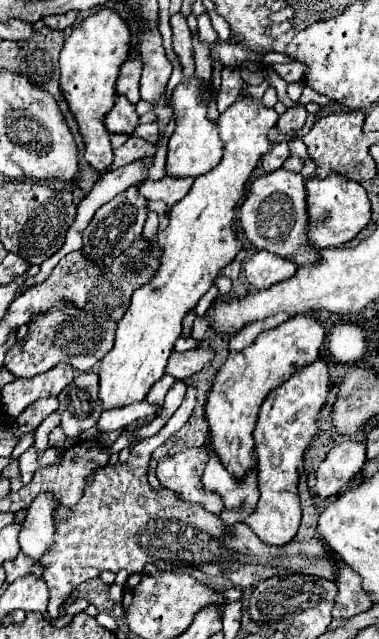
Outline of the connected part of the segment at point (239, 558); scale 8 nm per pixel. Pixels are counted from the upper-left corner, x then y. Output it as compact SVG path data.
M159 431L137 443L127 463L97 469L93 483L73 507L69 519L55 521L55 543L39 561L45 569L43 579L51 593L47 609L51 617L59 617L59 607L79 583L97 577L103 569L113 573L121 569L141 573L147 563L155 563L163 571L193 567L207 575L225 573L237 587L249 587L263 577L285 577L289 573L317 575L335 581L337 559L323 539L289 541L275 547L263 543L245 523L237 523L233 527L235 535L229 537L219 517L209 513L203 505L191 505L171 489L155 491L147 481L147 465L151 453L169 437L171 433Z

